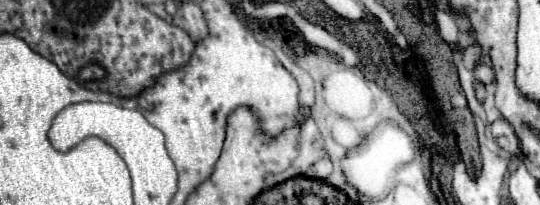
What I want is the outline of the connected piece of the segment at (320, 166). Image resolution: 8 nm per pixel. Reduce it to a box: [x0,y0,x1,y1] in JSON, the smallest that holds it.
[306,158,332,180]

